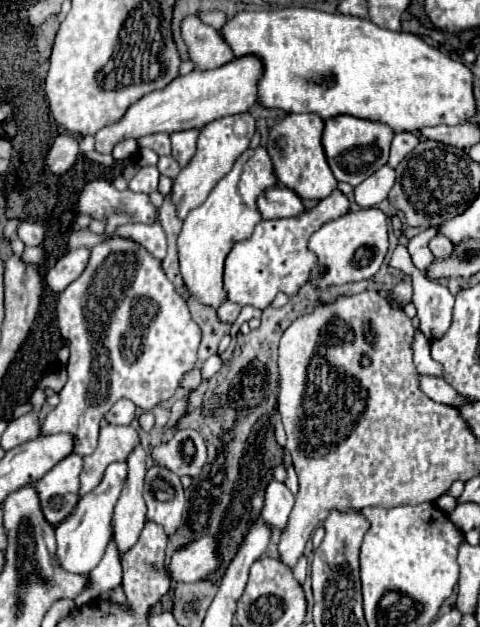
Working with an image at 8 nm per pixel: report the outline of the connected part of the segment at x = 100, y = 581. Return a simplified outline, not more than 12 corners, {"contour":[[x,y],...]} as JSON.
{"contour":[[114,537],[102,561],[88,573],[90,585],[74,599],[86,605],[122,583]]}

